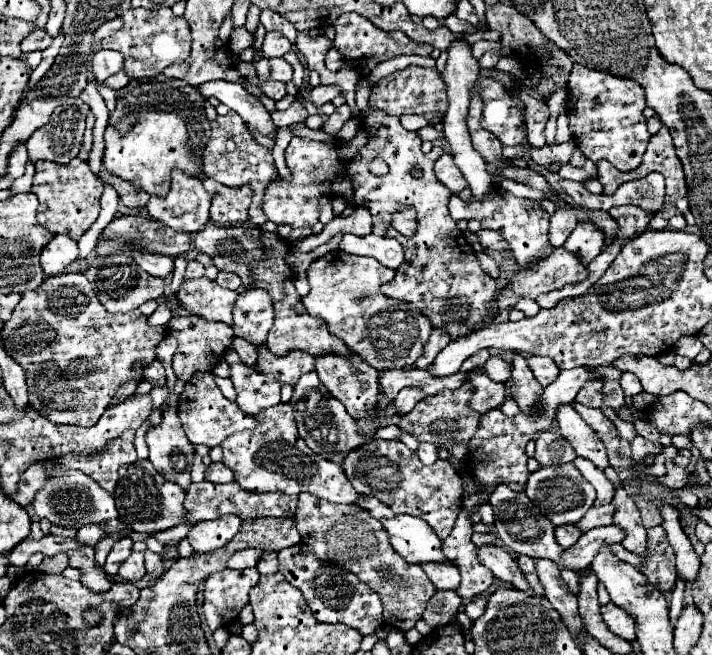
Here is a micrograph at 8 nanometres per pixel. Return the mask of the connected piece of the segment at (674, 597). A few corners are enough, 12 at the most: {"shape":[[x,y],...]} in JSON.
{"shape":[[677,579],[671,593],[669,619],[675,627],[683,611],[685,583]]}

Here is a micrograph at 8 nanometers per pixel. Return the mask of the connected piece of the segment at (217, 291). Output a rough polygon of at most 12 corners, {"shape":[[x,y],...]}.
{"shape":[[199,277],[181,283],[177,301],[195,315],[233,325],[237,291]]}

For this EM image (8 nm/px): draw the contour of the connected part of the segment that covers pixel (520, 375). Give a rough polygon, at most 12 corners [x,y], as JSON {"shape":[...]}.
{"shape":[[511,353],[511,397],[523,411],[535,405],[543,387],[523,355]]}

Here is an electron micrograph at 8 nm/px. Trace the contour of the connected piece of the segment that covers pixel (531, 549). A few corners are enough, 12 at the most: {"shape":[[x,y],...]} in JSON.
{"shape":[[499,485],[491,493],[503,547],[553,559],[573,595],[579,577],[561,565],[555,527],[531,509],[525,491]]}

